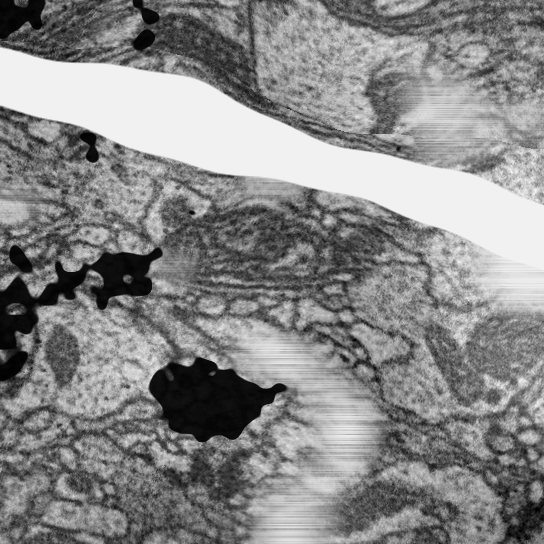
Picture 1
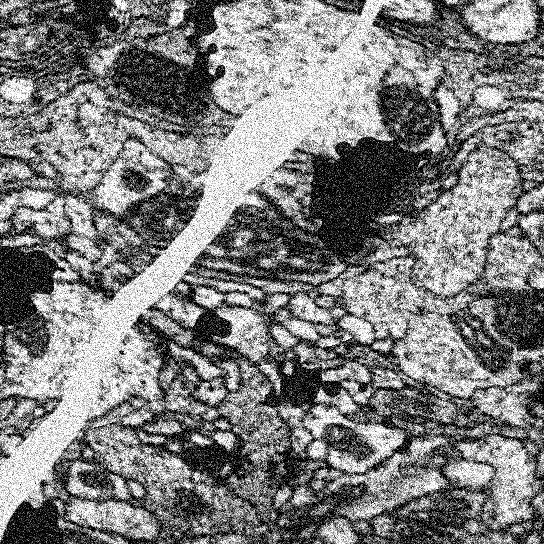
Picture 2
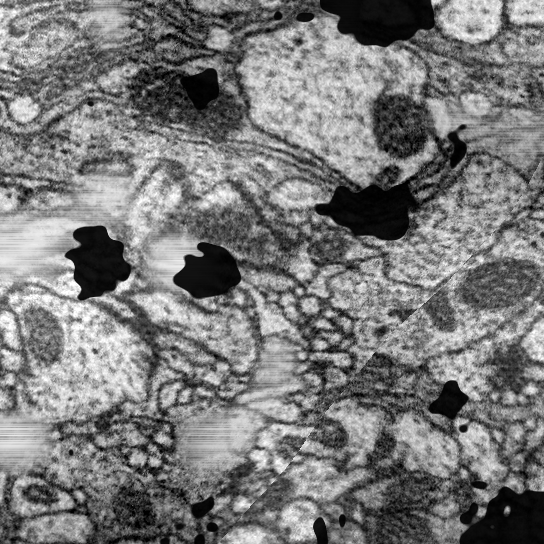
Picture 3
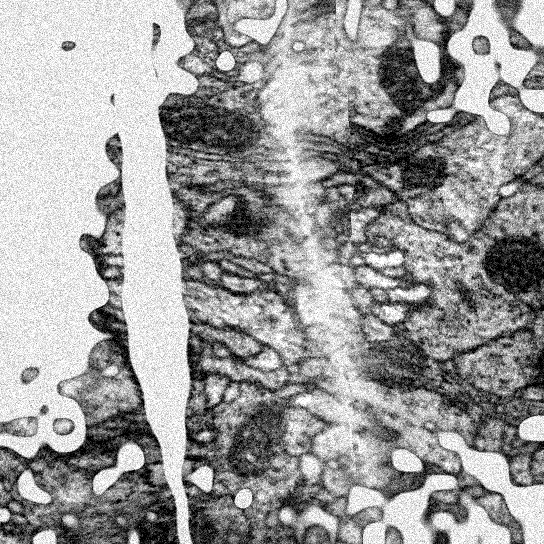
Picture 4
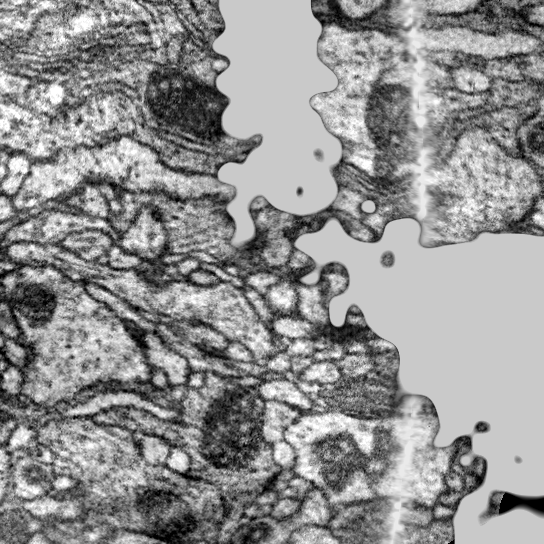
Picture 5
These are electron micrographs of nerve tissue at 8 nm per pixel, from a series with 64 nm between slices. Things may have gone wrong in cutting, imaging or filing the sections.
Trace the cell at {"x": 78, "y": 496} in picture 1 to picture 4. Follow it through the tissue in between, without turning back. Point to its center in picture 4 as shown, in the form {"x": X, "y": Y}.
{"x": 7, "y": 531}

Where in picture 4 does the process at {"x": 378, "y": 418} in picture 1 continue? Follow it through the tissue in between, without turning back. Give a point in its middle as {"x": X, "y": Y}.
{"x": 374, "y": 329}

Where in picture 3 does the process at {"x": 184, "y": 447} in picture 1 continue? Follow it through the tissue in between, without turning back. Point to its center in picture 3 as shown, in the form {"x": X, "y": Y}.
{"x": 160, "y": 437}

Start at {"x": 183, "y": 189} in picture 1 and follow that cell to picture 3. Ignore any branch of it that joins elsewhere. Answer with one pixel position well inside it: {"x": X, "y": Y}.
{"x": 149, "y": 216}

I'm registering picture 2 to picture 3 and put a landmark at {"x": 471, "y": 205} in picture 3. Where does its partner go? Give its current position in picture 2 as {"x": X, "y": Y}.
{"x": 470, "y": 194}

